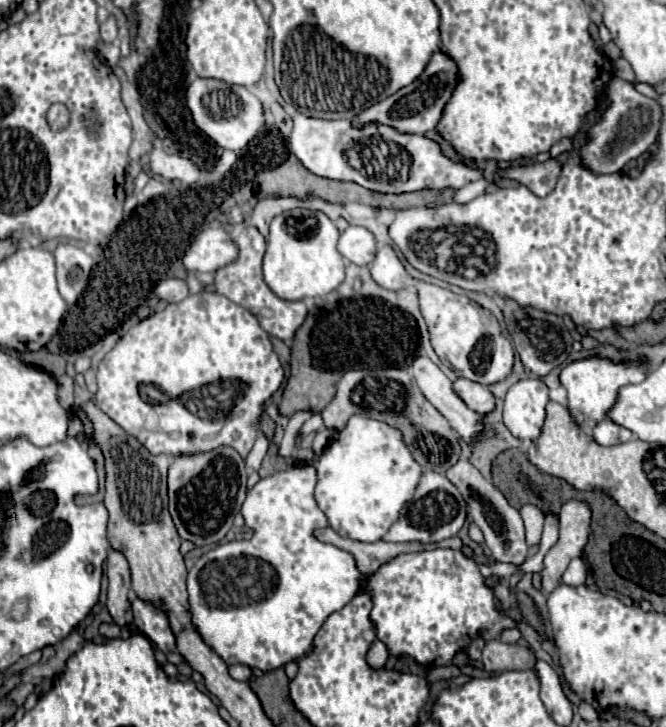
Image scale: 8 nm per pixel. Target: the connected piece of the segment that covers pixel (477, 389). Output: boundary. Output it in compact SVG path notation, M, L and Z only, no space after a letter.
M458 378L454 382L454 392L464 400L464 404L480 414L488 414L496 408L496 396L488 390L488 386L470 382L466 378Z

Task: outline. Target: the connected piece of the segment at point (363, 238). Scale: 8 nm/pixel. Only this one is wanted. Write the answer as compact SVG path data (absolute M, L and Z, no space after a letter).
M348 226L338 240L338 252L352 264L368 266L376 256L376 240L362 226Z

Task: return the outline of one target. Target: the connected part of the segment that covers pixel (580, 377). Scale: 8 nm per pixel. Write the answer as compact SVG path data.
M588 358L580 362L568 364L562 374L560 382L568 390L568 400L570 400L570 412L578 424L582 424L582 418L588 418L588 424L594 426L598 420L606 418L608 410L614 406L618 390L626 384L636 384L642 382L646 376L648 368L646 364L612 364L610 360L600 360L600 358Z

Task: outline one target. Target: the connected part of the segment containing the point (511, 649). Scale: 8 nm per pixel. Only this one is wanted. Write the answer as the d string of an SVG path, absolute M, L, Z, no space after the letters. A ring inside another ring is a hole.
M502 640L486 642L482 650L482 664L488 672L504 672L504 670L528 670L536 662L532 650L528 660L528 648L520 644L506 644Z

